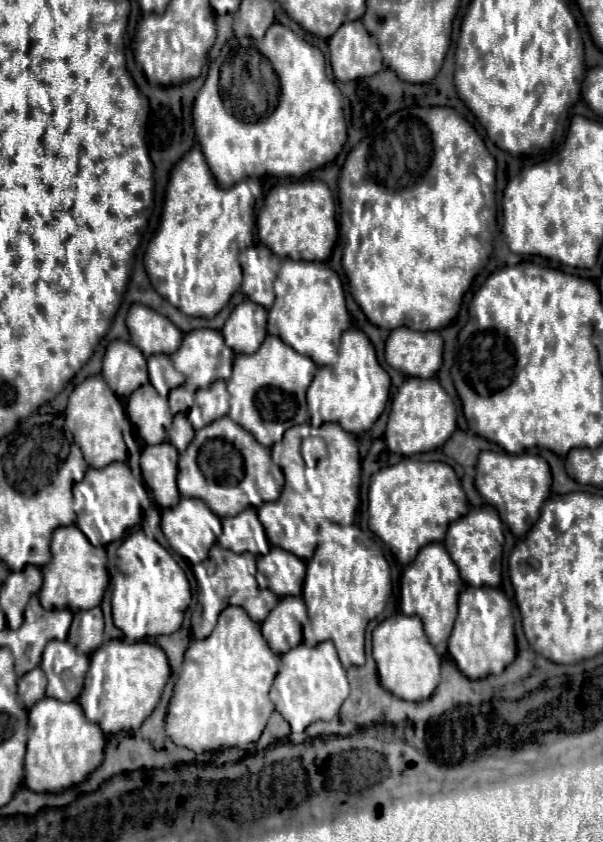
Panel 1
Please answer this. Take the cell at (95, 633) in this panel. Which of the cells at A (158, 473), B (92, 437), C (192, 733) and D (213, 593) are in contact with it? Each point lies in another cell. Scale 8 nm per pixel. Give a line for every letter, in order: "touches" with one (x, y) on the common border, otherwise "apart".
A: apart
B: apart
C: apart
D: apart

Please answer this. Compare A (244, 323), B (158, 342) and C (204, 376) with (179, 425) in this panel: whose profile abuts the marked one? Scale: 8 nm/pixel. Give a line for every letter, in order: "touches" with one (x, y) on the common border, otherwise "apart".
A: apart
B: apart
C: apart

